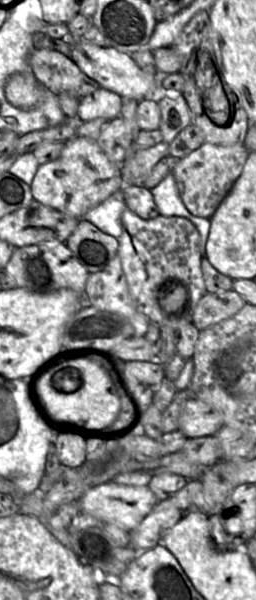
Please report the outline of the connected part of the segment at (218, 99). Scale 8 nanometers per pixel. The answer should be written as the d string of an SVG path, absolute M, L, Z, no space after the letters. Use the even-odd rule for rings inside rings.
M200 50L197 53L195 80L197 88L203 95L203 107L211 121L224 125L227 117L228 100L221 78L212 62L209 53Z

